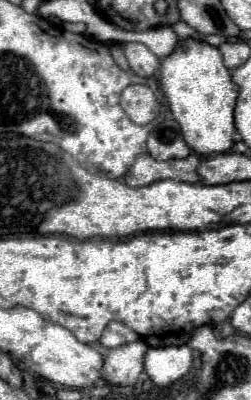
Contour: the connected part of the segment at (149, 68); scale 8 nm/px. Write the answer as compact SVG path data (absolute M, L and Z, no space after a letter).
M125 42L123 44L123 54L131 66L131 70L139 76L153 76L155 70L159 68L159 58L139 42Z

